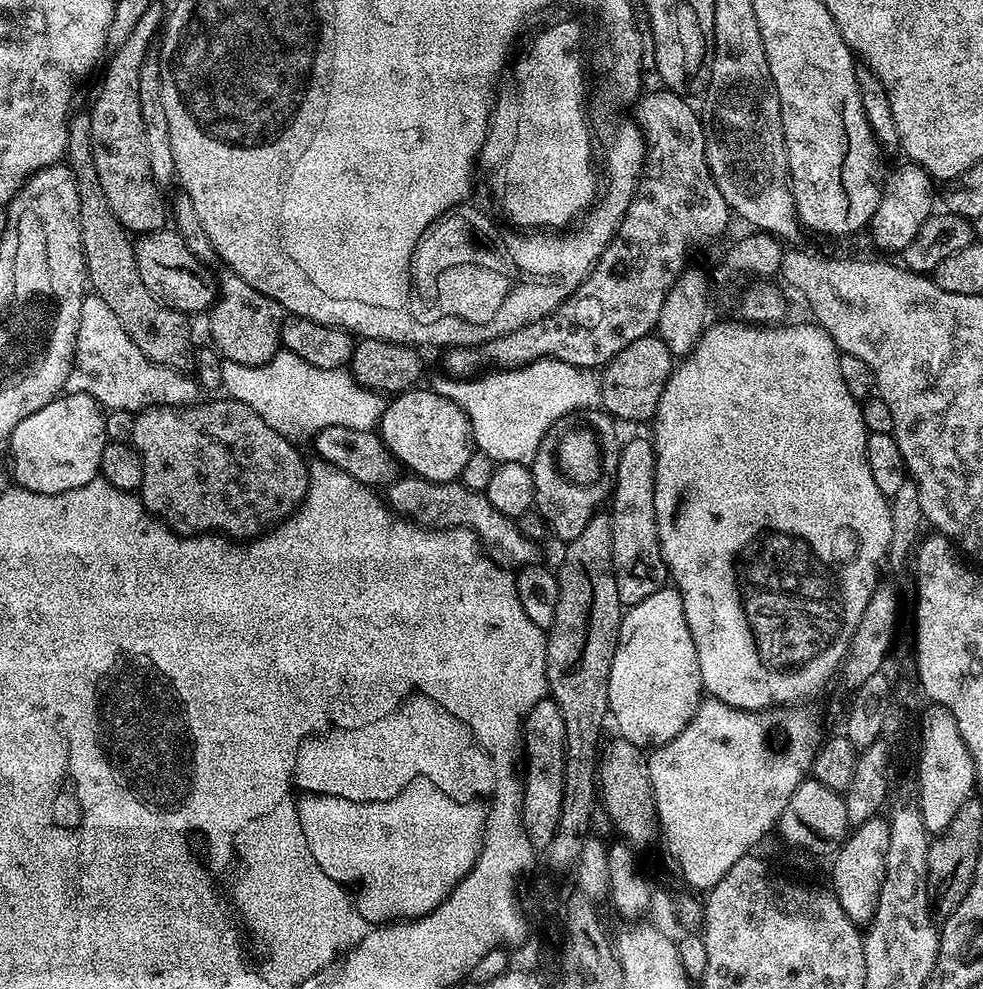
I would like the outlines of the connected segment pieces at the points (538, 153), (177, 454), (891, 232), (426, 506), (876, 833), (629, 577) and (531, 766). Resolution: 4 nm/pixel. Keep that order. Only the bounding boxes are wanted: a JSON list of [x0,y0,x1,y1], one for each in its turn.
[[503,24,598,230],[130,398,308,542],[870,162,934,254],[386,474,541,570],[831,818,889,926],[610,439,666,606],[520,698,564,849]]

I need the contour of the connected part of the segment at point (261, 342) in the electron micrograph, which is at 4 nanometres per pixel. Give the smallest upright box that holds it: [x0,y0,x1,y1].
[208,274,286,364]

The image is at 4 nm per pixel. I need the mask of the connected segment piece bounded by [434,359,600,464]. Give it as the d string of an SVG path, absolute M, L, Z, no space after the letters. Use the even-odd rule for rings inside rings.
M535 360L520 368L500 368L488 370L471 378L453 378L444 374L434 390L446 398L450 398L466 414L472 427L472 443L496 464L518 462L528 464L536 456L544 435L559 422L563 416L571 412L580 412L583 408L597 407L600 404L600 381L592 370L576 368L561 360Z

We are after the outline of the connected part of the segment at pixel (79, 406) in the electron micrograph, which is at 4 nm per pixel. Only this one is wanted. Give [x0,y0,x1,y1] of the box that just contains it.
[6,392,110,494]

